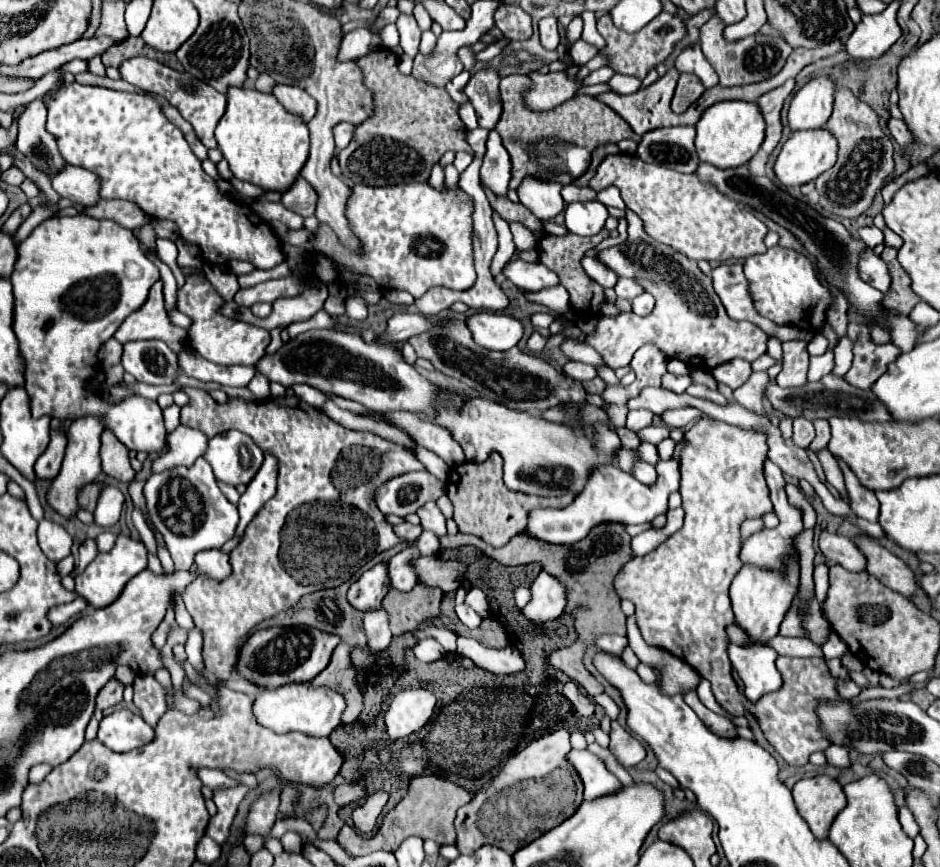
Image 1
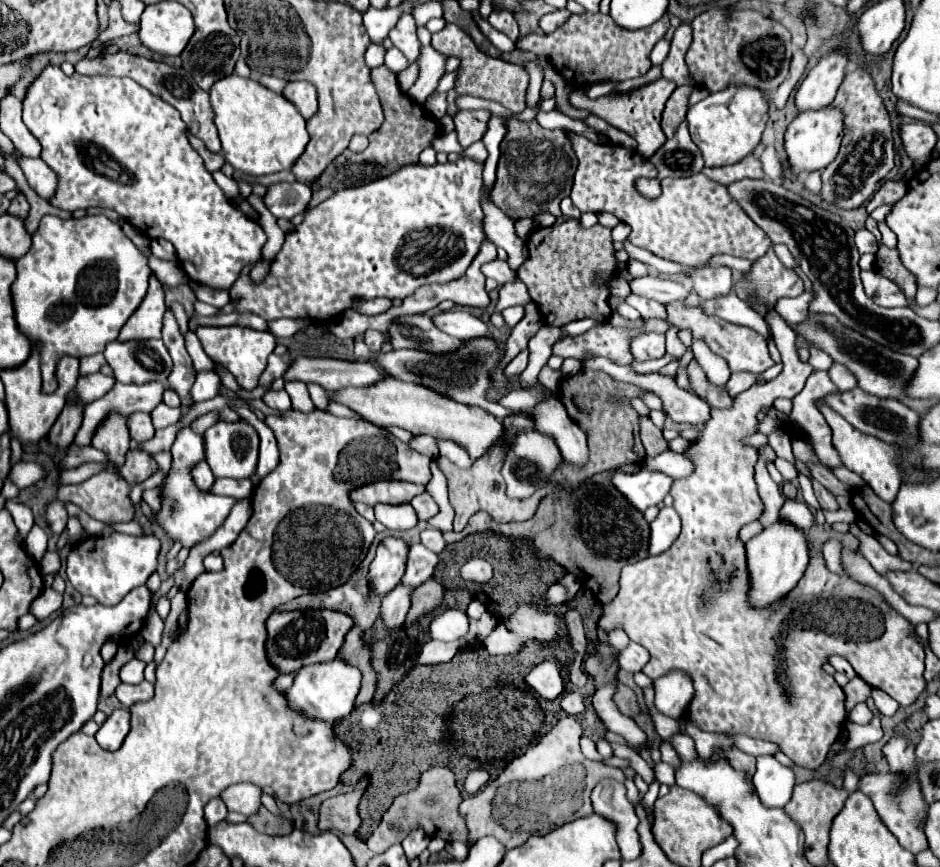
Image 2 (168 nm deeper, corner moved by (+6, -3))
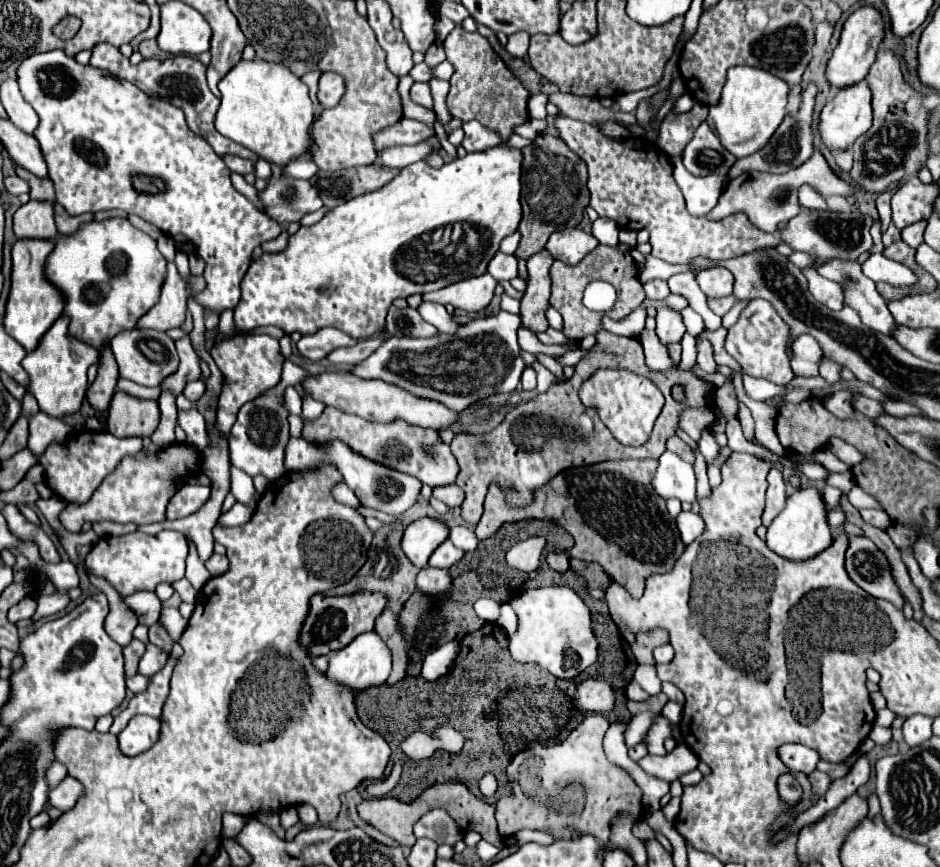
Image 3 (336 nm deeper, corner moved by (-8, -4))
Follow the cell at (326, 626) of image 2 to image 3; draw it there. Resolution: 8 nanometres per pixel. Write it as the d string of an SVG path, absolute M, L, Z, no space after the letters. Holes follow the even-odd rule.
M354 592L346 596L326 596L316 594L310 602L310 614L306 618L306 628L302 628L302 646L310 650L310 656L322 656L334 650L344 648L348 642L352 642L358 634L374 630L376 618L384 612L388 598L380 592Z

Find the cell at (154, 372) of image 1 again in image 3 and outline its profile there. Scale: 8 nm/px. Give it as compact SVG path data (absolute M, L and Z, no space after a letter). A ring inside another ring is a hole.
M140 328L124 330L112 338L110 346L116 356L120 376L140 386L160 386L164 378L168 378L170 374L174 374L174 370L178 370L178 354L174 340L168 338L164 332L140 330Z

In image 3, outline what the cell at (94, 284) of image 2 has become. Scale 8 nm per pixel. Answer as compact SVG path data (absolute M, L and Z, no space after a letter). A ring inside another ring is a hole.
M110 218L104 222L84 224L72 236L60 234L56 238L56 250L48 256L46 276L66 296L64 314L70 314L70 334L102 348L114 338L114 334L134 328L138 318L158 302L166 278L166 258L156 248L156 242L142 230L134 228L128 218Z

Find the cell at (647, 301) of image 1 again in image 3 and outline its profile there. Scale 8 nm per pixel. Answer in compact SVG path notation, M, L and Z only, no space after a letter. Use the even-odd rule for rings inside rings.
M658 278L656 280L648 280L644 284L644 292L646 292L646 298L650 298L650 300L664 300L670 294L668 284L664 280L658 280Z

